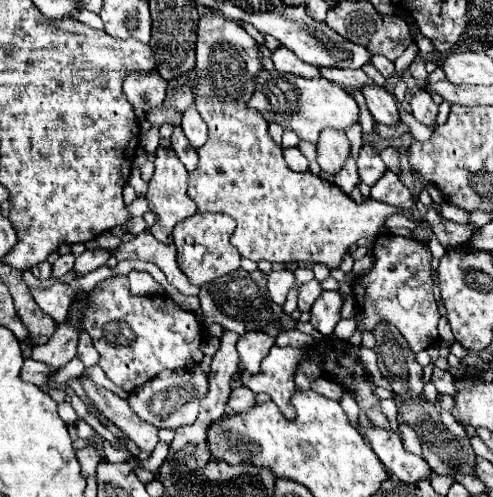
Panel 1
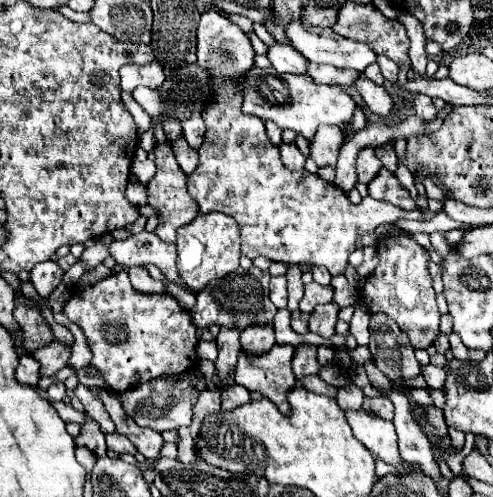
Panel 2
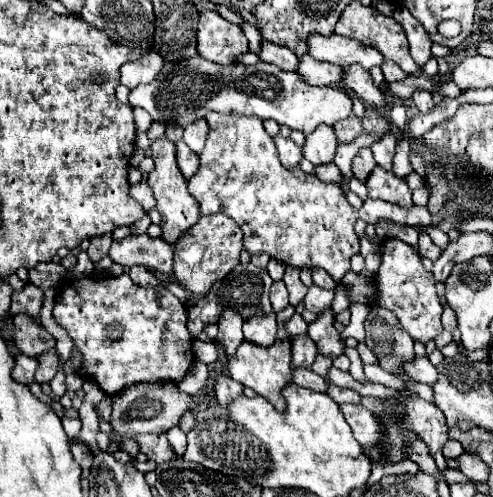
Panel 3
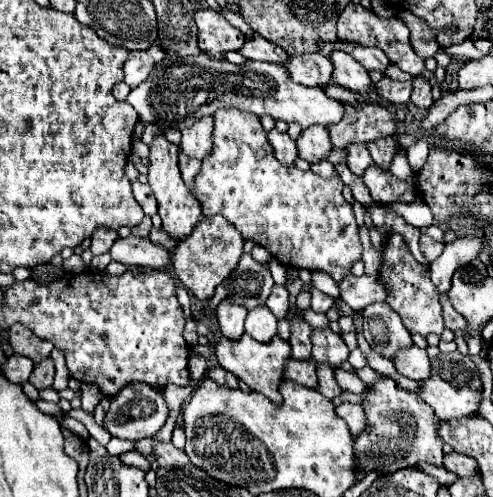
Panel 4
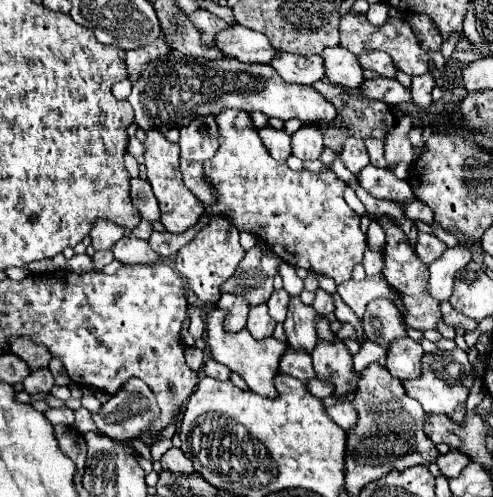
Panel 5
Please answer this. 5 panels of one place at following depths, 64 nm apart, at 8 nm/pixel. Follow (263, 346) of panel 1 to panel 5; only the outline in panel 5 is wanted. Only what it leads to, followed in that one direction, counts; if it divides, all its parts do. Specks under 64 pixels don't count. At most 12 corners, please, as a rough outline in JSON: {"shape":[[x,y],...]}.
{"shape":[[268,306],[250,310],[248,326],[252,336],[272,336],[274,322]]}

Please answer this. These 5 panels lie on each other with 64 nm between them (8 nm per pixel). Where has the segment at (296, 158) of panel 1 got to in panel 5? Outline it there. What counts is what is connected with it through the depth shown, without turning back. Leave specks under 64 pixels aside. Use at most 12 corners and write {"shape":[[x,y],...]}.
{"shape":[[272,126],[258,128],[262,144],[278,162],[292,154],[290,136]]}

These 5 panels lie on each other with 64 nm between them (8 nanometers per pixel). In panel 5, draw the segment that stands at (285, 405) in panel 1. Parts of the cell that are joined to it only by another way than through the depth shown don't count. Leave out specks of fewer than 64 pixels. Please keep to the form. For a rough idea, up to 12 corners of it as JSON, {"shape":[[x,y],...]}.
{"shape":[[228,312],[206,314],[212,358],[240,374],[248,390],[276,398],[284,342],[228,332]]}

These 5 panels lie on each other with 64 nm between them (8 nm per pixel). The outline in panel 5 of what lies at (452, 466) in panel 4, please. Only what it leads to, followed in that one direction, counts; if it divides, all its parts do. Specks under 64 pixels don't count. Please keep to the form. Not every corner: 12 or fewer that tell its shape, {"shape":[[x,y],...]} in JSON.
{"shape":[[462,452],[440,454],[436,460],[446,478],[456,478],[468,464]]}

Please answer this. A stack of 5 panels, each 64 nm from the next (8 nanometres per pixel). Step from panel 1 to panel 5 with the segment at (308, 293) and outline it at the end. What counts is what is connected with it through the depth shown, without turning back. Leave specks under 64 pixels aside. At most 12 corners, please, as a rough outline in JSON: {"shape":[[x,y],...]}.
{"shape":[[324,290],[316,292],[312,306],[328,316],[336,310],[332,296]]}

